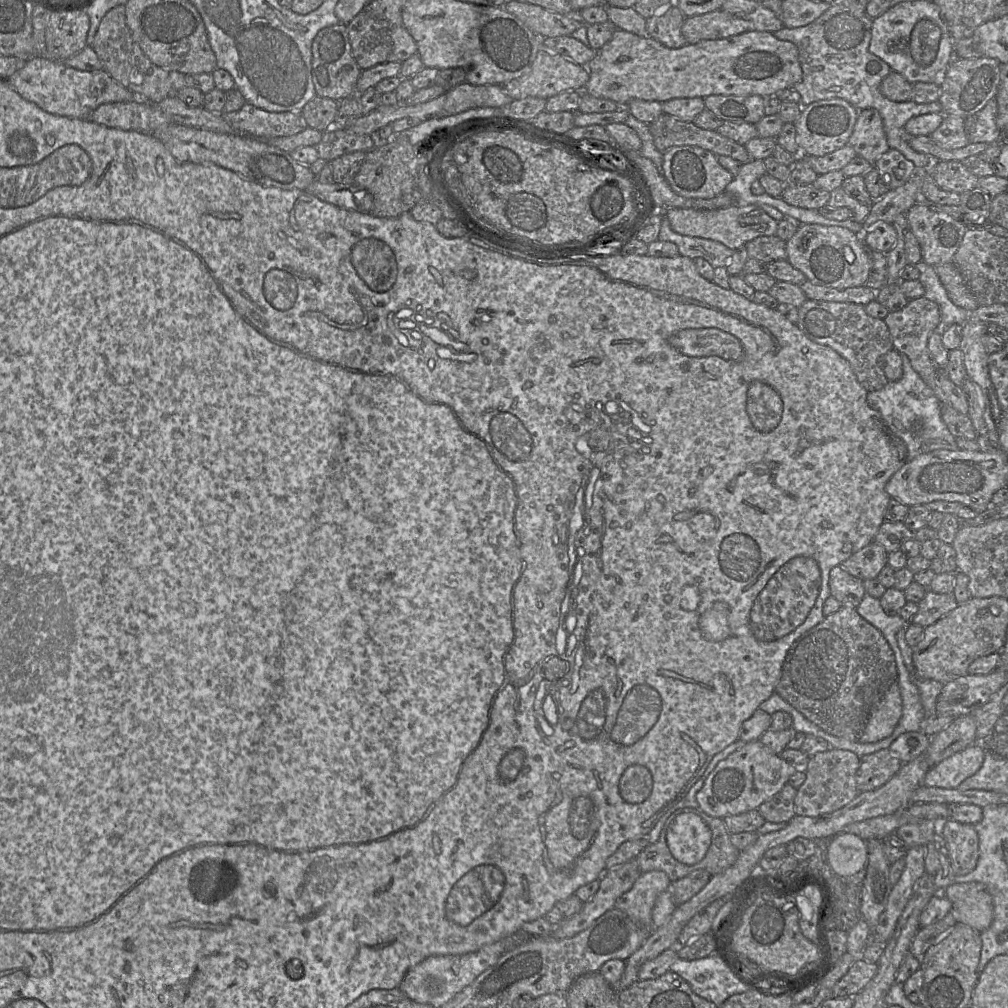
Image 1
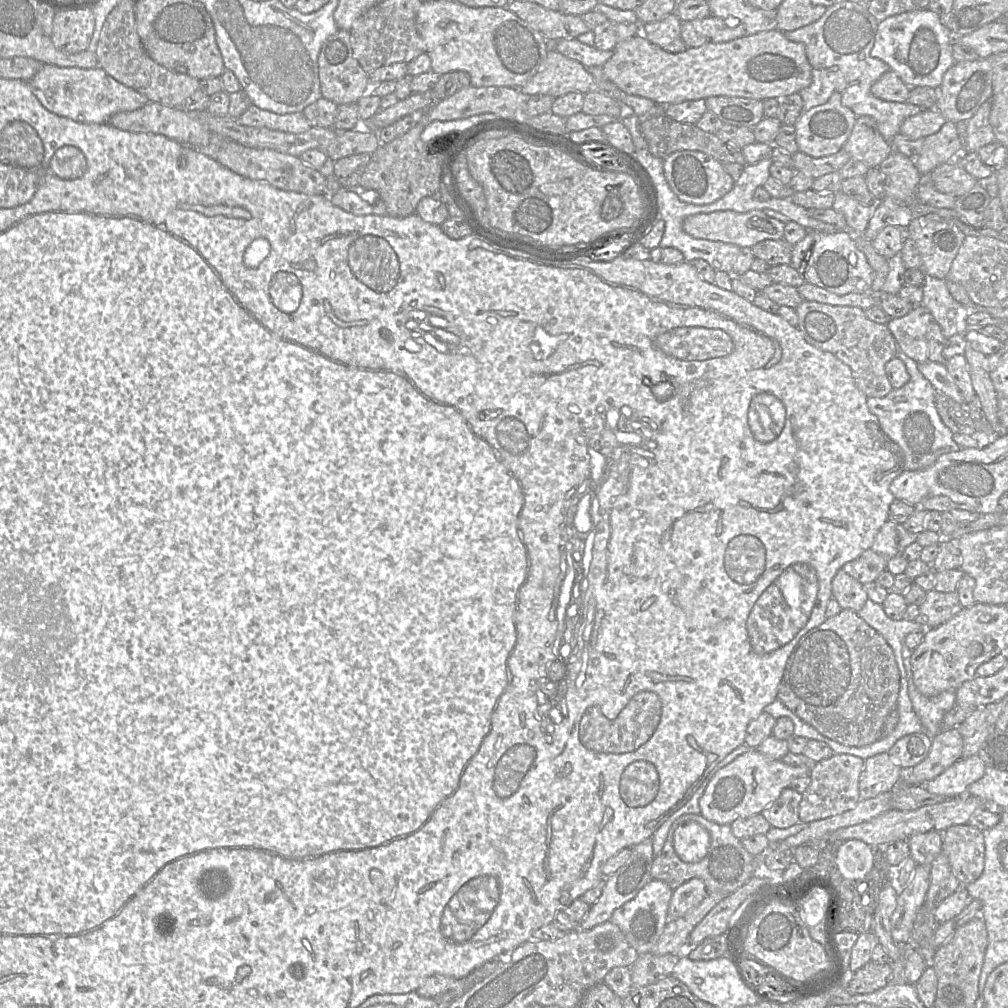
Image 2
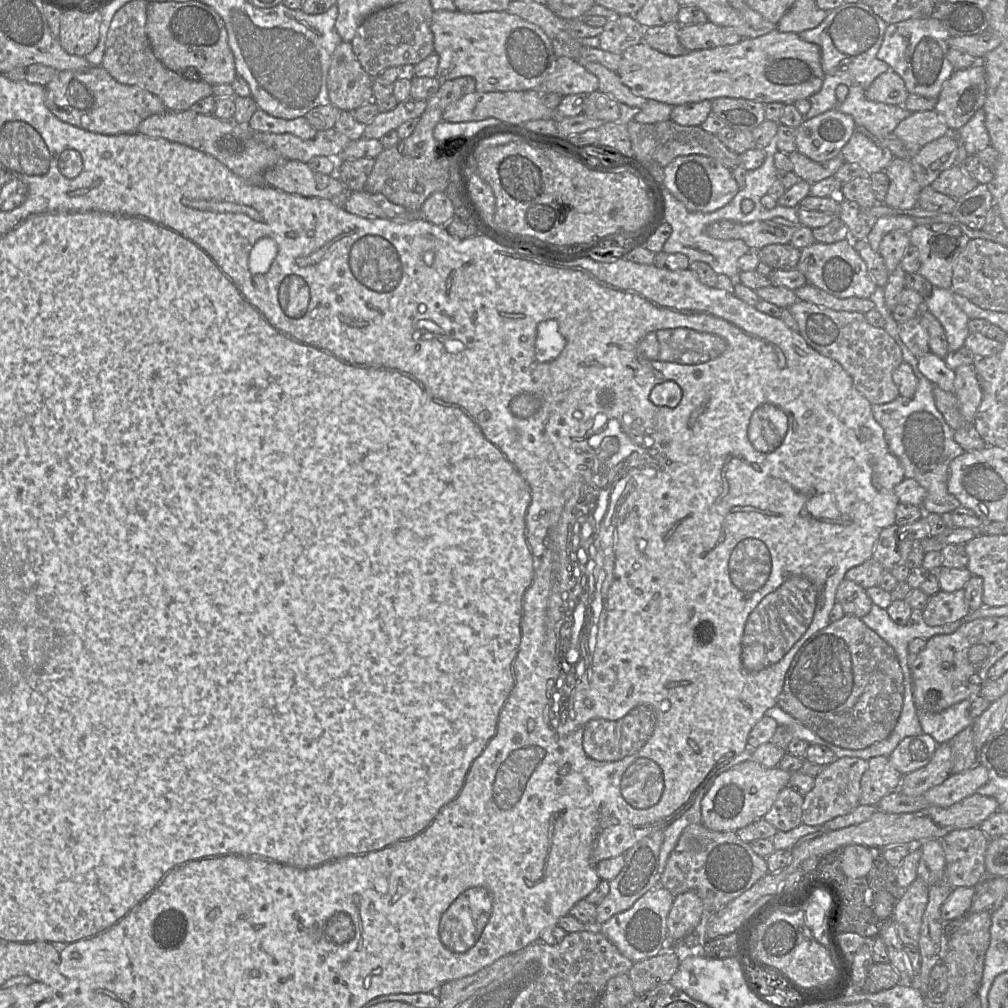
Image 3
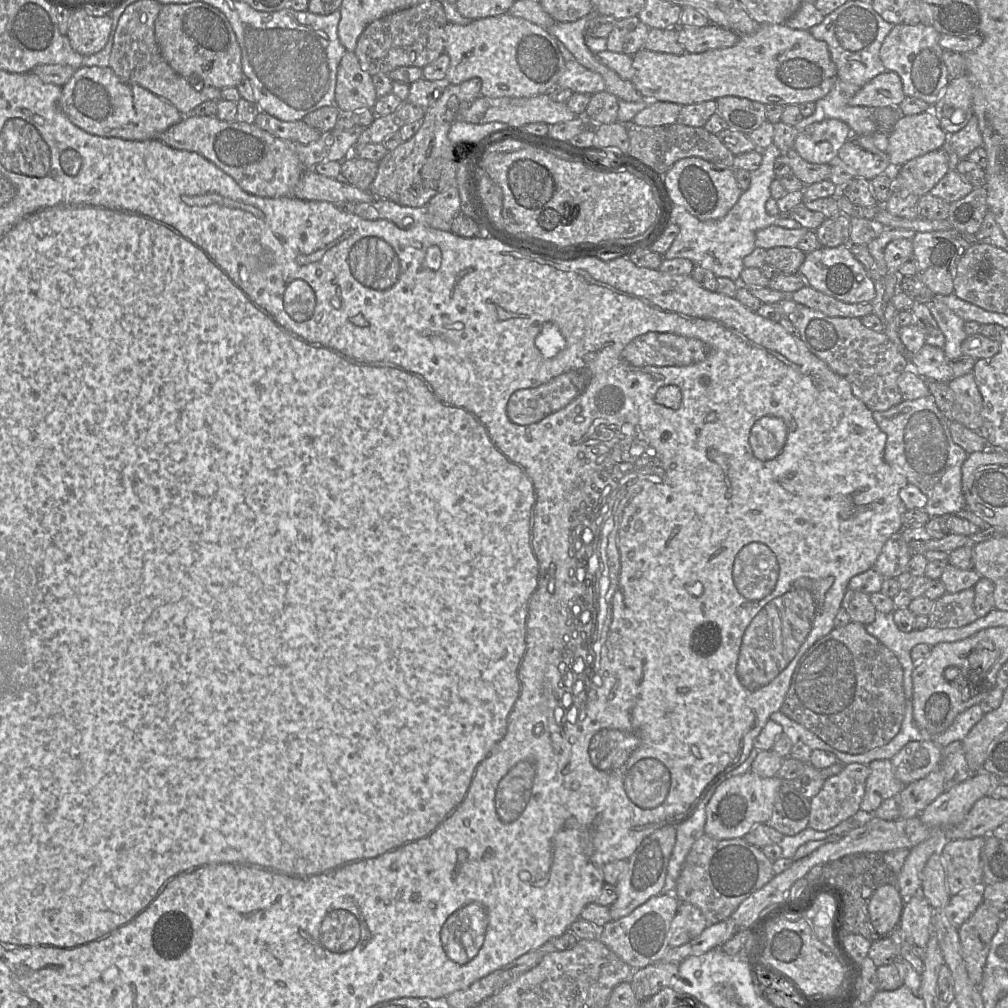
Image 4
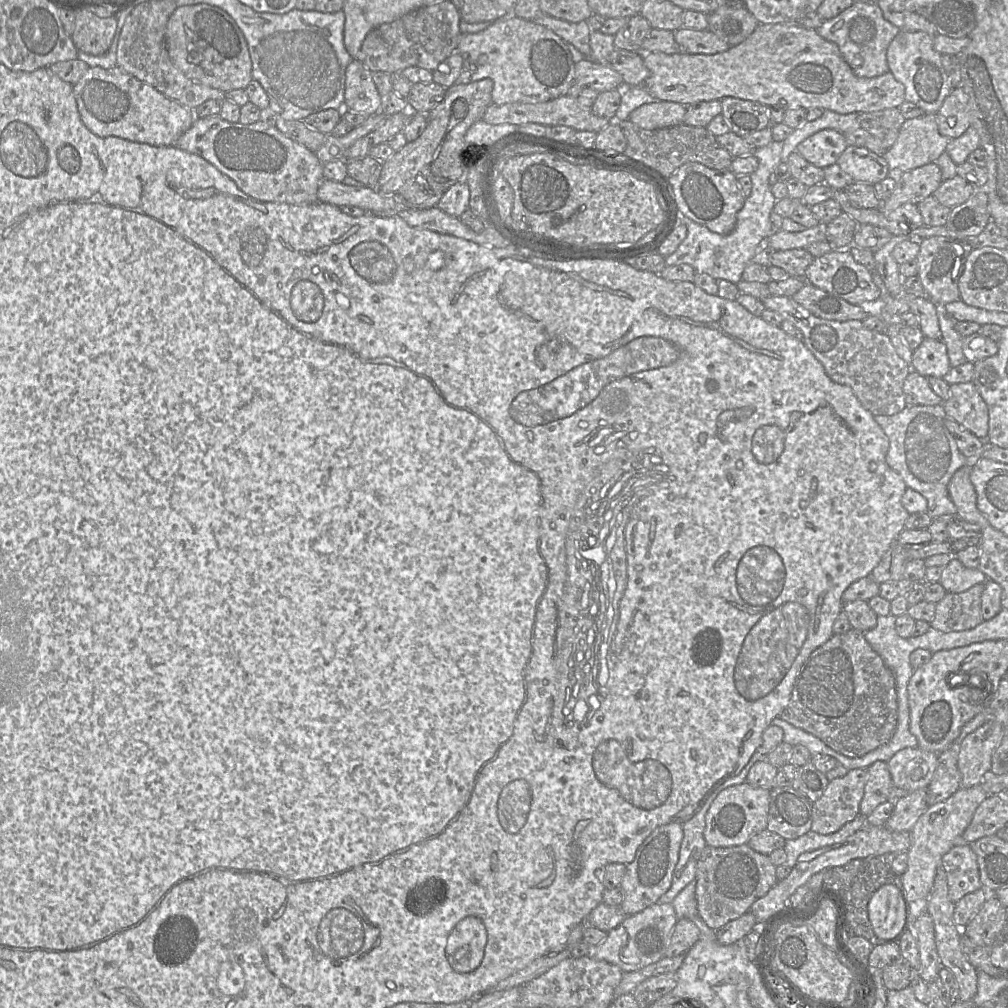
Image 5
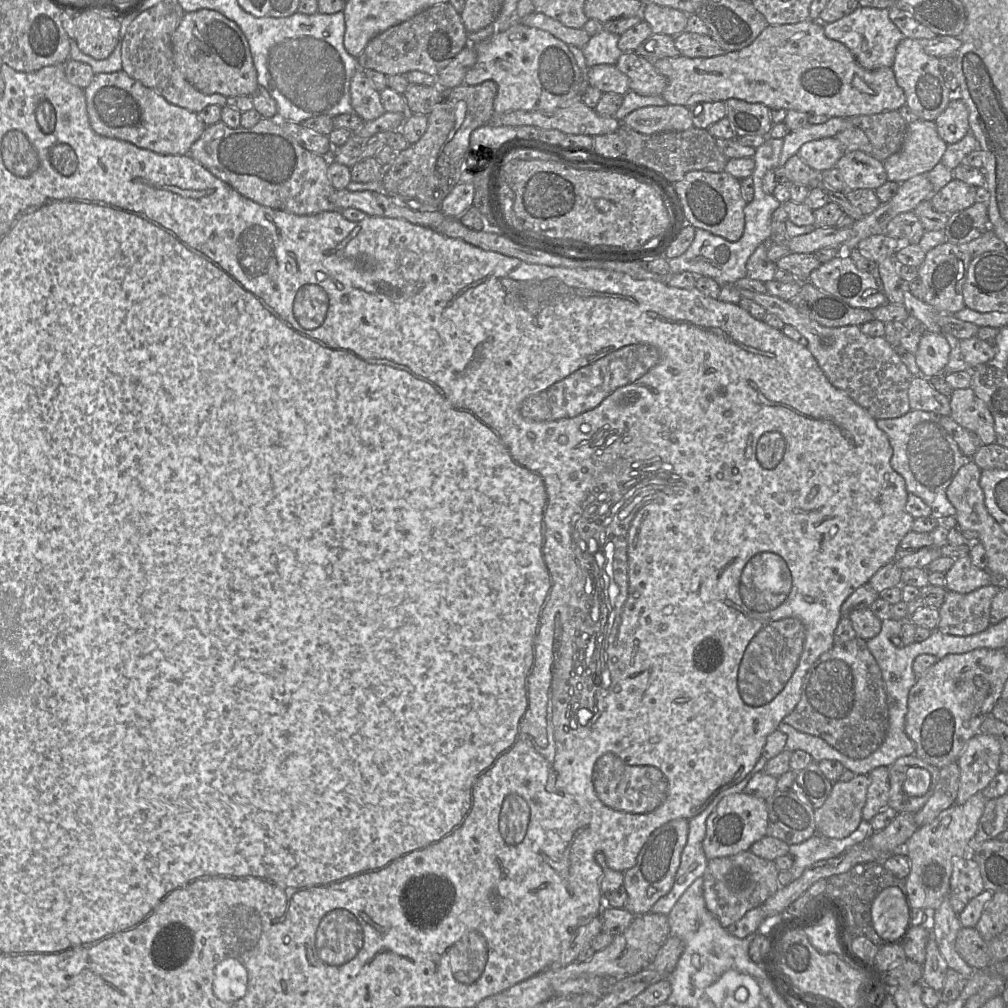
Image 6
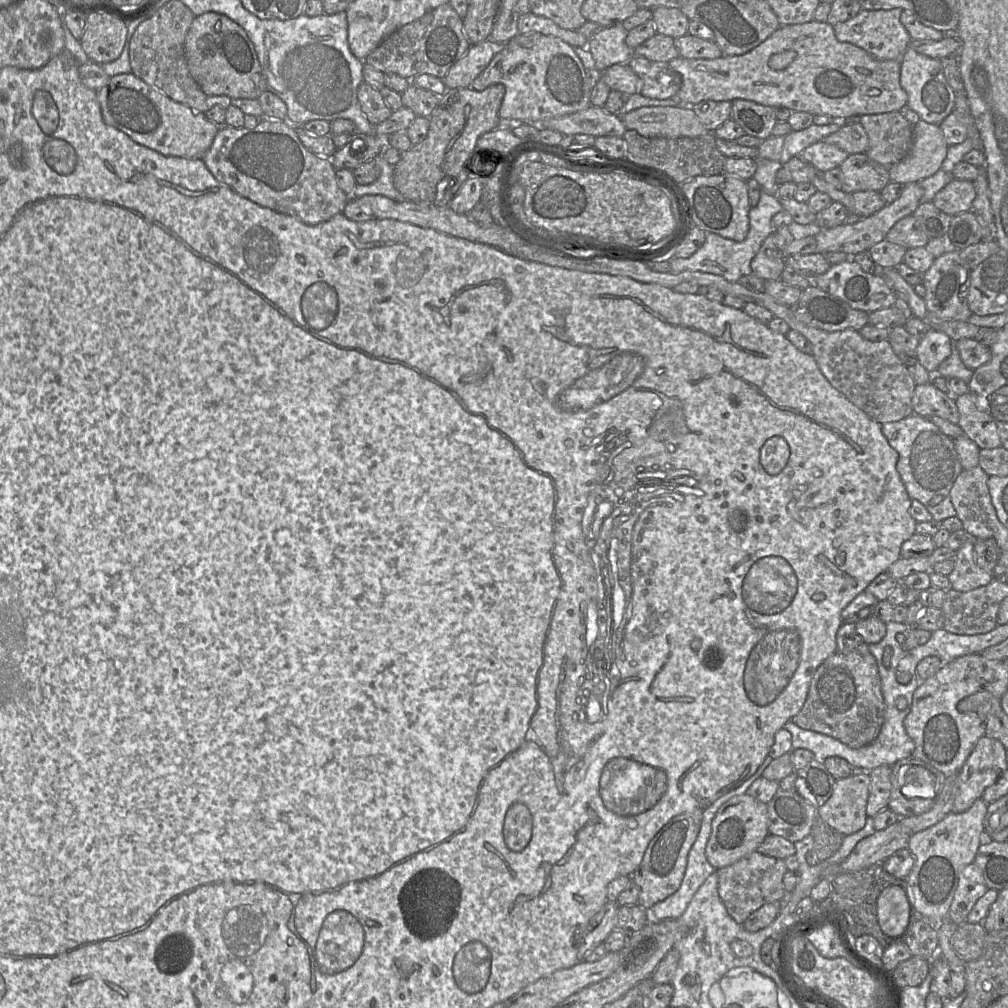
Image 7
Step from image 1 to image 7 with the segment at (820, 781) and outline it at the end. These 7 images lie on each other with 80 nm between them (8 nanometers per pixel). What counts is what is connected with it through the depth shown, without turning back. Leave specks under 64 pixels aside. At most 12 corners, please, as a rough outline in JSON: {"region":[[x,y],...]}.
{"region":[[869,773],[837,779],[817,817],[845,836],[868,817]]}

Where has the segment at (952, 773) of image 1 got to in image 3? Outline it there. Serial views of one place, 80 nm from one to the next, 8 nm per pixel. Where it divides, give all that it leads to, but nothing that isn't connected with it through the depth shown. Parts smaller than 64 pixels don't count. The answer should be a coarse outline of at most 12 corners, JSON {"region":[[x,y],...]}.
{"region":[[977,763],[950,774],[924,796],[949,807],[976,794],[990,771]]}

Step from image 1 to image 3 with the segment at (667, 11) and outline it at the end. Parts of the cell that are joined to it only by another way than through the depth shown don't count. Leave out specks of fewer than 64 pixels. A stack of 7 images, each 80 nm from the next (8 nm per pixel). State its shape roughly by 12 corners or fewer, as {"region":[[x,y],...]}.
{"region":[[677,20],[645,29],[643,42],[666,55],[688,51]]}

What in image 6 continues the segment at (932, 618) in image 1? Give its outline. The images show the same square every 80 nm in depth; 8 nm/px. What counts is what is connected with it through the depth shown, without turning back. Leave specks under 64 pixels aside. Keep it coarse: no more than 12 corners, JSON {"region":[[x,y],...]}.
{"region":[[1001,583],[948,591],[937,629],[969,636],[986,630]]}

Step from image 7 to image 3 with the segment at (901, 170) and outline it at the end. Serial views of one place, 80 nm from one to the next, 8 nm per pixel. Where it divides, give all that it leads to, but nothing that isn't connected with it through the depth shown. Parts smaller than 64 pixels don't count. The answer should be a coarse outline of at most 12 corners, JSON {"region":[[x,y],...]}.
{"region":[[935,110],[911,113],[893,134],[908,149],[951,131]]}

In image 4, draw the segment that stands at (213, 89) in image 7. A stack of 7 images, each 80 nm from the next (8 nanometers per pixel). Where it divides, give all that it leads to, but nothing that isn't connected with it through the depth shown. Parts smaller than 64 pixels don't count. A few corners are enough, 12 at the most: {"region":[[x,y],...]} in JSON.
{"region":[[165,4],[155,37],[181,76],[223,89],[244,78],[227,17]]}

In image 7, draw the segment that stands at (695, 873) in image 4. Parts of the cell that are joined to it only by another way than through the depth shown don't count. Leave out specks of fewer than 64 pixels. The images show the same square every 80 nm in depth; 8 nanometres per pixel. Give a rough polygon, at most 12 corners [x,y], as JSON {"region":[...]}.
{"region":[[754,851],[716,869],[719,897],[742,924],[787,891],[783,859]]}

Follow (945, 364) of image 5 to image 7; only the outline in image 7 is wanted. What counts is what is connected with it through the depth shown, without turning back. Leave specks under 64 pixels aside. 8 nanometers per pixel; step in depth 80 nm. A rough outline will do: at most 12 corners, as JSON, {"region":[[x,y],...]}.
{"region":[[926,333],[916,358],[929,373],[950,355],[951,338]]}

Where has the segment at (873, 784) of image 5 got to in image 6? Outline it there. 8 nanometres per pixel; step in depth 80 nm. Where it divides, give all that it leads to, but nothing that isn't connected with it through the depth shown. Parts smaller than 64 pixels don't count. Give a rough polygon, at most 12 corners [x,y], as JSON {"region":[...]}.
{"region":[[889,767],[868,773],[862,818],[870,821],[888,806]]}

